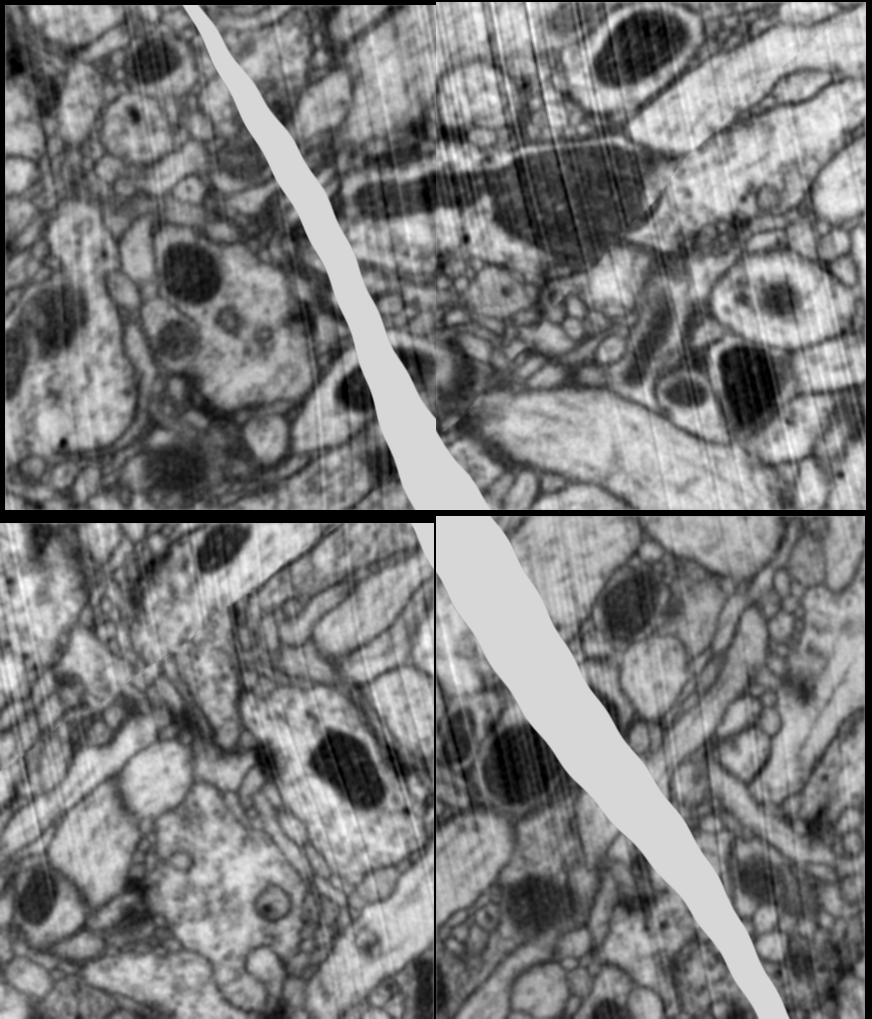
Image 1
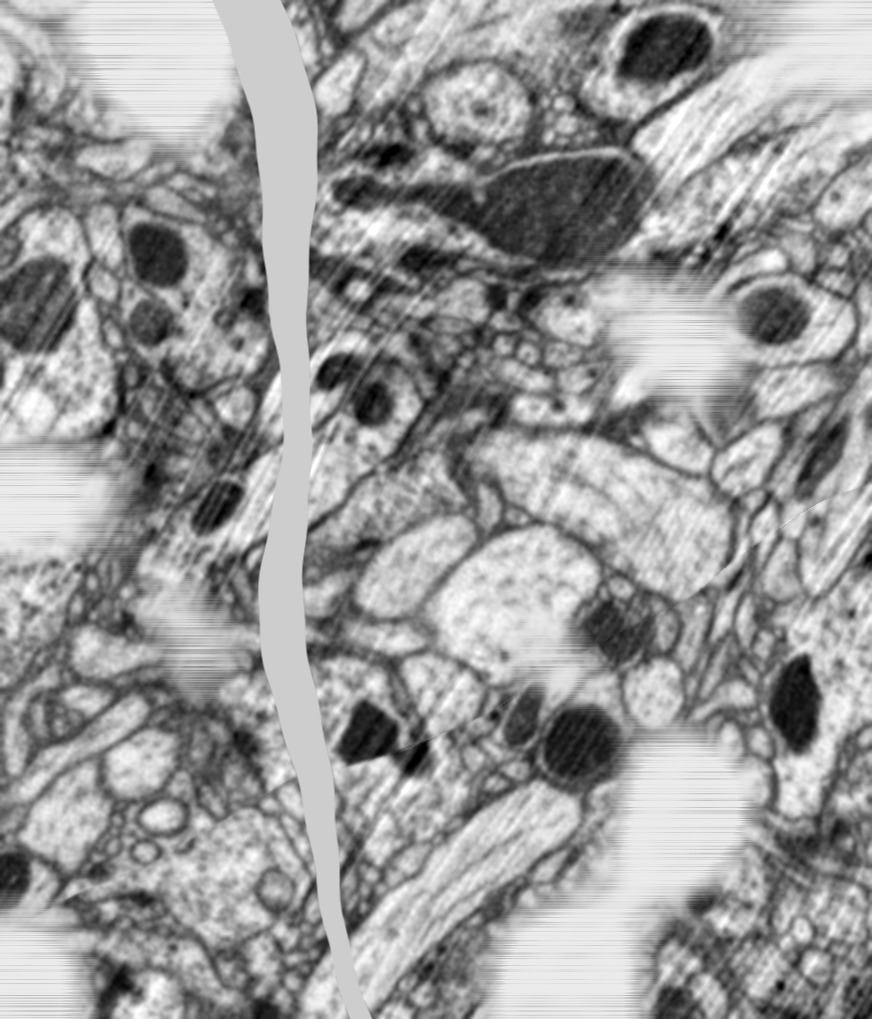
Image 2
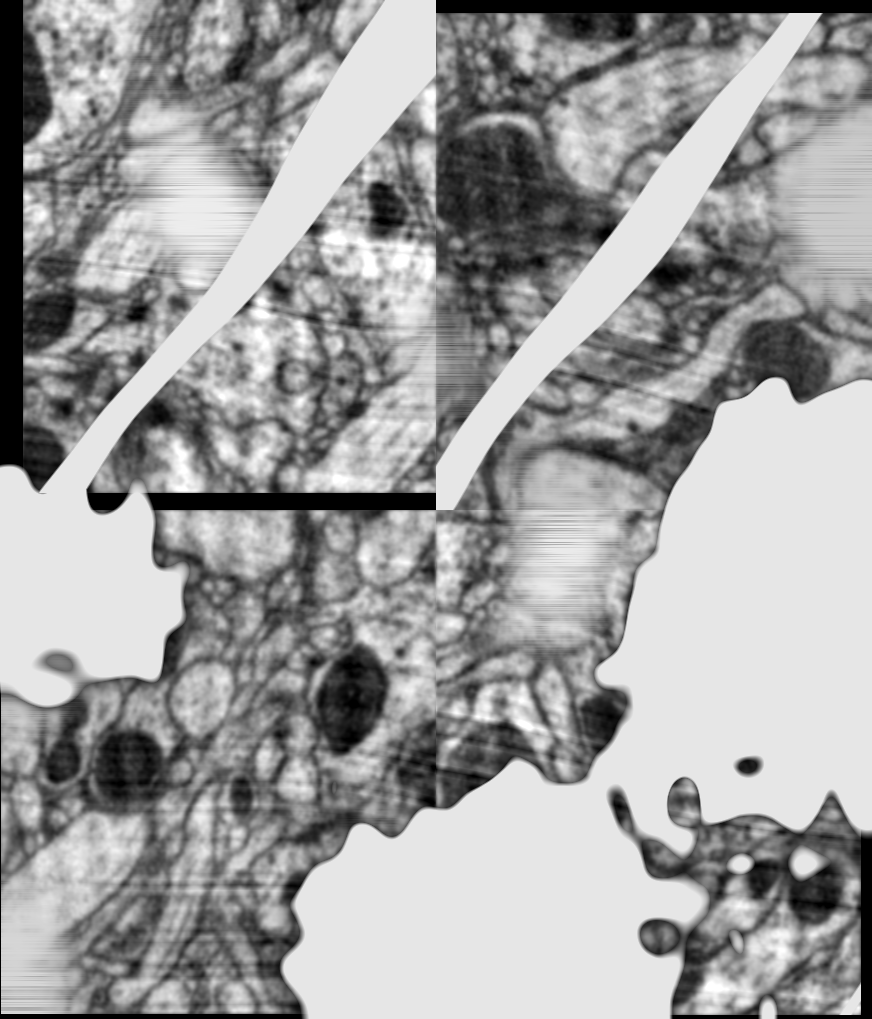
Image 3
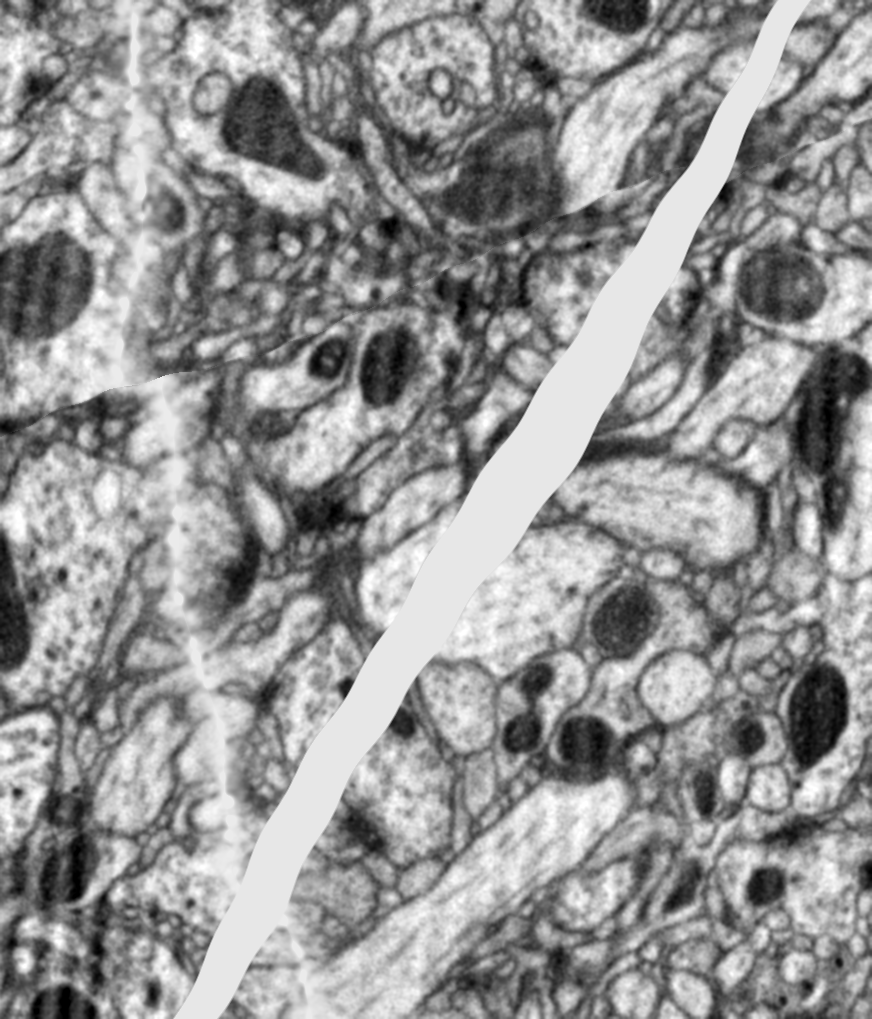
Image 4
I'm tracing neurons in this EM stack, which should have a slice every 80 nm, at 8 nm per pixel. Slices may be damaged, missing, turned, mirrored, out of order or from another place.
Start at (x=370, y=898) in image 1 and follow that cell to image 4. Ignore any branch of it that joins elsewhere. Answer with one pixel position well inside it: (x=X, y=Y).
(x=414, y=881)

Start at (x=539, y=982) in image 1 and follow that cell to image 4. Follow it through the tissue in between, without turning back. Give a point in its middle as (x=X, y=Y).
(x=632, y=995)

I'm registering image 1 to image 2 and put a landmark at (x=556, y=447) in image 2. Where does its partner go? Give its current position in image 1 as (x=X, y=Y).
(x=595, y=414)

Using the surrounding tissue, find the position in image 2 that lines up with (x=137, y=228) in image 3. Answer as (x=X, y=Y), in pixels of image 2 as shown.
(x=92, y=771)

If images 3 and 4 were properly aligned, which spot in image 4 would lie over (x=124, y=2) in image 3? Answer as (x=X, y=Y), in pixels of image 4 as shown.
(x=106, y=507)

